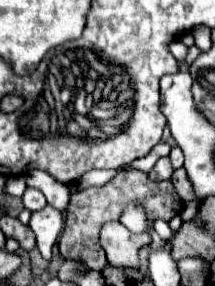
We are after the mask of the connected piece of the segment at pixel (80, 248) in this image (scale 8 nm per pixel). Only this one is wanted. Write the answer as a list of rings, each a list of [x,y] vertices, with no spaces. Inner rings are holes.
[[[123,168],[117,172],[117,176],[113,180],[109,180],[105,186],[97,186],[97,188],[85,188],[79,190],[71,196],[69,202],[69,210],[67,210],[67,220],[65,220],[65,230],[59,238],[59,252],[63,258],[77,258],[77,260],[85,260],[93,270],[101,270],[107,264],[105,252],[99,244],[99,230],[105,222],[111,220],[119,220],[125,204],[129,200],[139,200],[145,210],[147,210],[147,218],[153,224],[153,220],[161,218],[161,220],[171,220],[175,214],[179,214],[183,210],[183,200],[179,198],[175,186],[171,180],[163,180],[163,182],[153,182],[149,180],[149,176],[141,170],[131,170],[131,168]]]

